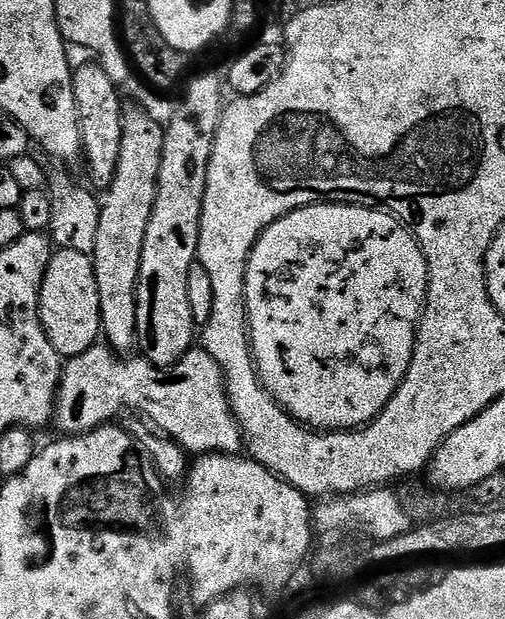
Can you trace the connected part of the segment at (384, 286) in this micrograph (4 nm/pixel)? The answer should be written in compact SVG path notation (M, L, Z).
M311 204L308 208L298 208L295 212L289 213L288 216L282 216L280 220L274 220L259 235L258 242L251 247L251 254L247 257L247 277L243 289L247 299L247 330L251 342L251 354L255 357L255 370L258 372L260 380L263 381L263 387L293 419L312 430L358 430L383 413L385 406L395 397L395 391L403 385L403 380L407 377L407 371L415 353L415 329L419 327L423 301L427 298L427 263L423 257L423 251L419 249L419 243L415 241L414 232L407 225L395 219L389 212L377 208L358 208L355 204Z

